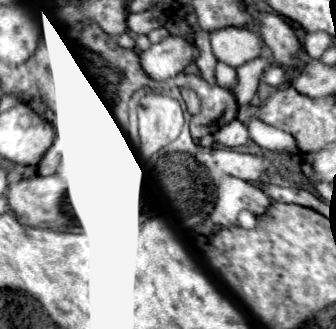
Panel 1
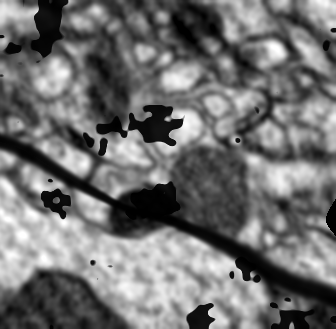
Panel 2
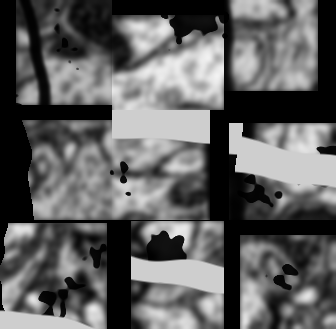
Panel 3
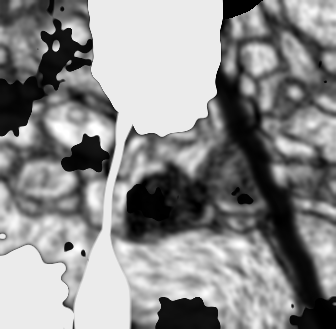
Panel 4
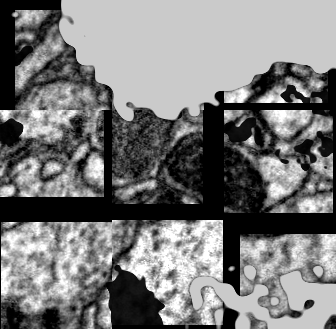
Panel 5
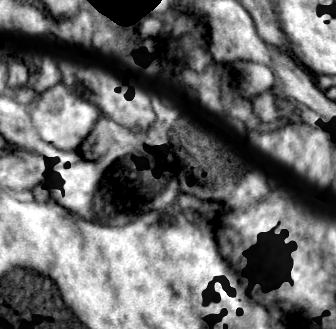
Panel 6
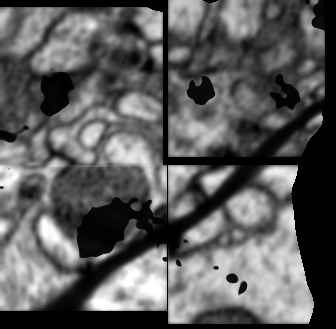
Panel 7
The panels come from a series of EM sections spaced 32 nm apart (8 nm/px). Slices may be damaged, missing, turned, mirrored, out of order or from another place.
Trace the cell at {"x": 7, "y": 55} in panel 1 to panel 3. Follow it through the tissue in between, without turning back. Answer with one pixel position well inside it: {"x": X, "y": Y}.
{"x": 274, "y": 270}

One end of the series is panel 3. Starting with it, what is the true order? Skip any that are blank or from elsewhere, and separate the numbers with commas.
3, 7, 5, 6, 2, 4, 1

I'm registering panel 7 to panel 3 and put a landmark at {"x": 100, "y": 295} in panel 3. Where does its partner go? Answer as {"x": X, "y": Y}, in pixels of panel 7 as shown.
{"x": 46, "y": 126}

